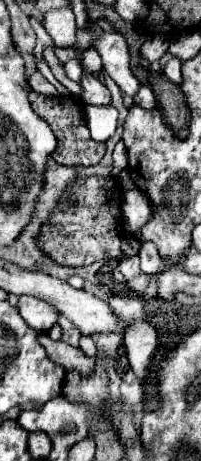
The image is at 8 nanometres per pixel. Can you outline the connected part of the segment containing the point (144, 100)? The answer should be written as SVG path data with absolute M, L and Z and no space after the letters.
M140 86L138 94L134 96L134 104L142 106L142 108L154 108L156 106L156 96L148 86Z

